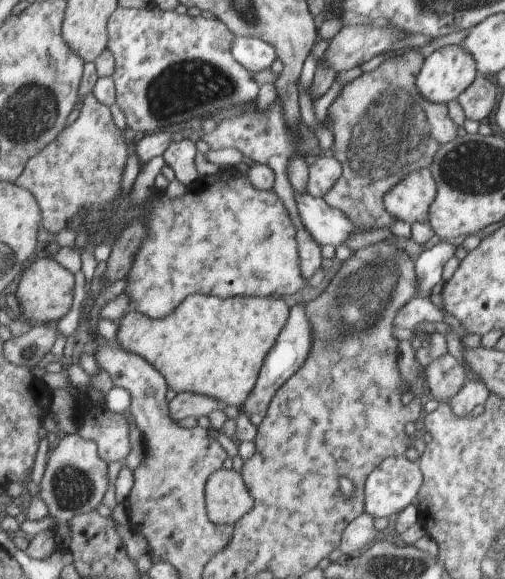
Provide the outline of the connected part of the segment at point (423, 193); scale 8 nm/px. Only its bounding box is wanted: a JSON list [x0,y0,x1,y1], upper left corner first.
[385,168,437,223]

